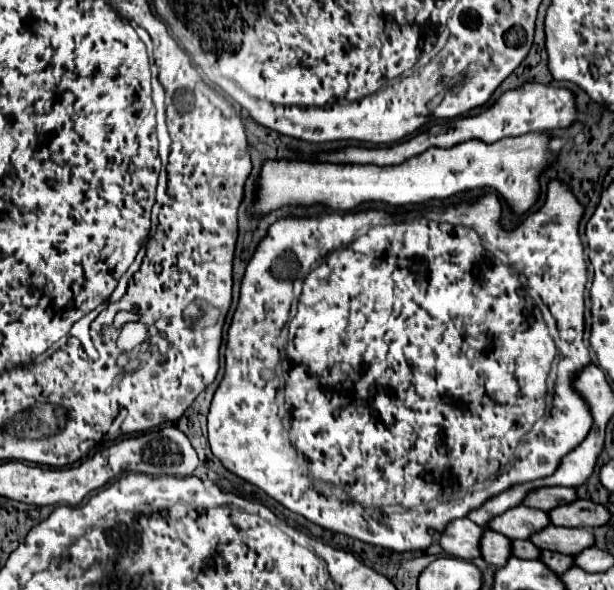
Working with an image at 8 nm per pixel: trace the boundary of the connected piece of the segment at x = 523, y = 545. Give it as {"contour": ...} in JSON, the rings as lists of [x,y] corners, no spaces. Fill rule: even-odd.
{"contour":[[[513,541],[513,555],[519,559],[539,559],[541,549],[537,549],[531,541]]]}

